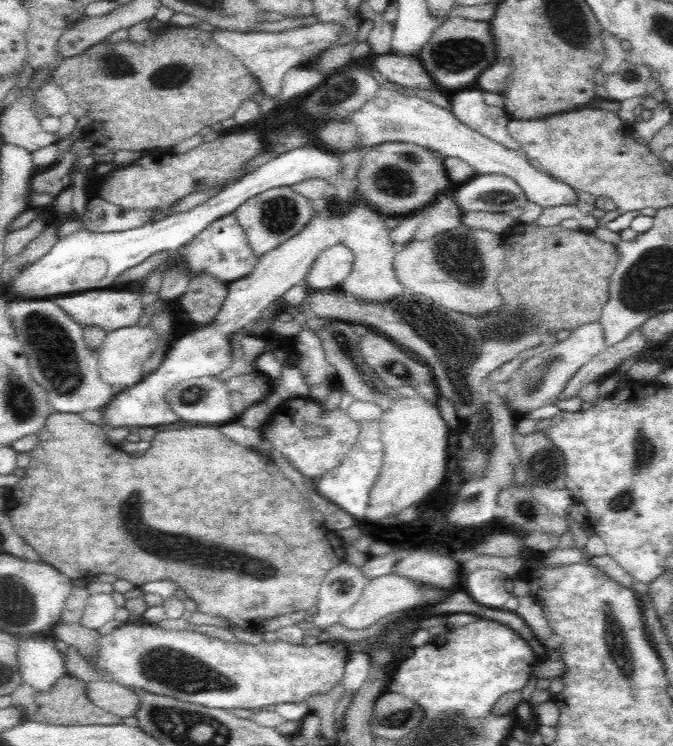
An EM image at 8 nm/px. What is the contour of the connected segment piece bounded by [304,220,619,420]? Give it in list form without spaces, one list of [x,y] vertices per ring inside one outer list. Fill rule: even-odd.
[[[516,220],[512,228],[501,234],[501,241],[505,252],[505,265],[498,275],[496,288],[504,308],[498,308],[498,312],[494,311],[490,316],[464,316],[408,289],[404,289],[400,296],[388,300],[386,304],[362,302],[340,288],[309,291],[304,307],[308,307],[308,312],[324,321],[342,320],[350,324],[362,324],[386,339],[392,338],[396,340],[396,344],[410,348],[419,356],[419,360],[432,368],[434,383],[438,384],[440,390],[439,395],[452,401],[456,414],[464,420],[466,416],[472,416],[485,408],[485,403],[480,402],[480,392],[484,392],[487,387],[486,379],[495,369],[517,357],[522,350],[540,345],[560,330],[573,331],[580,325],[599,322],[603,306],[609,299],[610,276],[619,260],[616,245],[598,239],[590,230],[585,231],[582,227],[571,230],[561,225],[547,227],[538,226],[534,221],[521,223]]]

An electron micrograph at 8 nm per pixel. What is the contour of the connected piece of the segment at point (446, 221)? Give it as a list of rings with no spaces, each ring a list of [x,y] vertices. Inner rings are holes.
[[[452,196],[442,197],[435,205],[424,210],[426,216],[420,221],[413,234],[414,239],[426,240],[439,232],[456,228],[462,224],[462,211],[458,209]]]

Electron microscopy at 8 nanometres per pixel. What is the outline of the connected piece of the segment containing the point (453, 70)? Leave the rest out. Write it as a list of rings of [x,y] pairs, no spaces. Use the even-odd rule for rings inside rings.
[[[456,16],[444,20],[418,54],[441,90],[473,87],[480,73],[496,62],[496,56],[490,21],[473,21]]]

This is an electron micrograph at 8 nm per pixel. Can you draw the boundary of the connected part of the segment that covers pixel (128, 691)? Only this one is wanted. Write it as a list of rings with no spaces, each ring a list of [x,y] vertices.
[[[90,681],[86,684],[86,693],[94,705],[122,717],[126,722],[132,721],[136,710],[140,708],[138,695],[130,687],[116,681]]]

